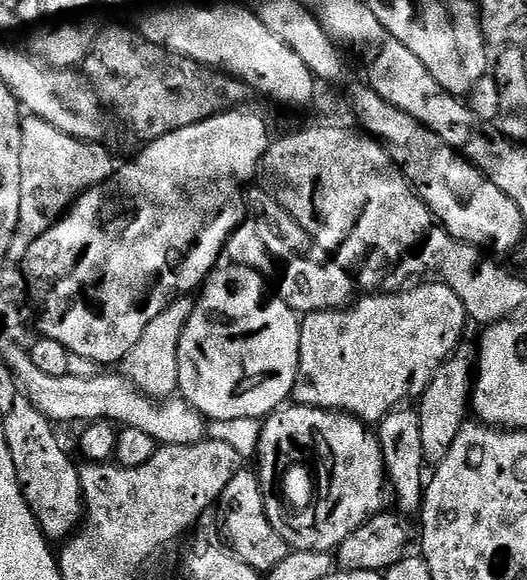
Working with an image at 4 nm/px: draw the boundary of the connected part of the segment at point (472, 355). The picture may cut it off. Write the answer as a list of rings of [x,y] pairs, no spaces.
[[[472,343],[459,344],[451,356],[446,359],[444,366],[436,370],[436,378],[424,390],[417,401],[416,411],[420,418],[420,439],[424,445],[424,458],[427,465],[436,466],[448,458],[448,450],[452,450],[452,442],[456,442],[456,434],[468,422],[472,412],[472,393],[474,377],[478,366],[478,349]]]

